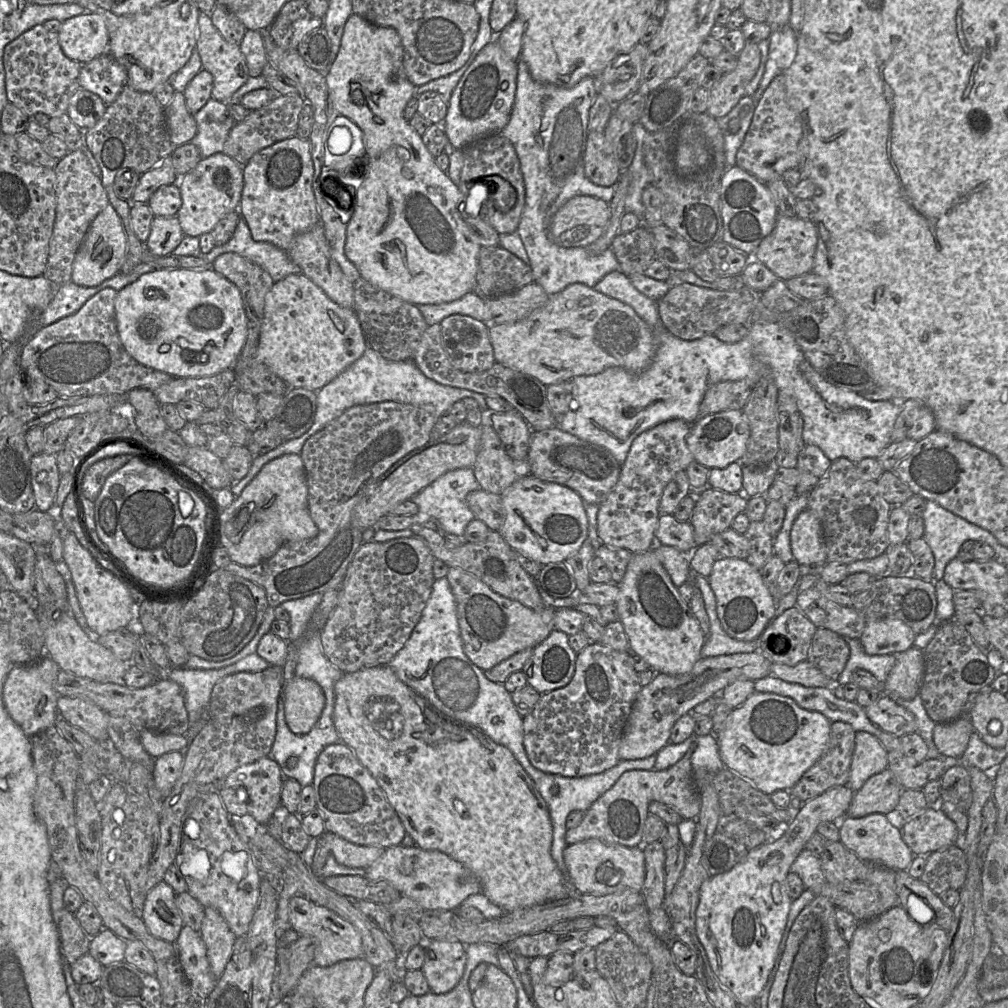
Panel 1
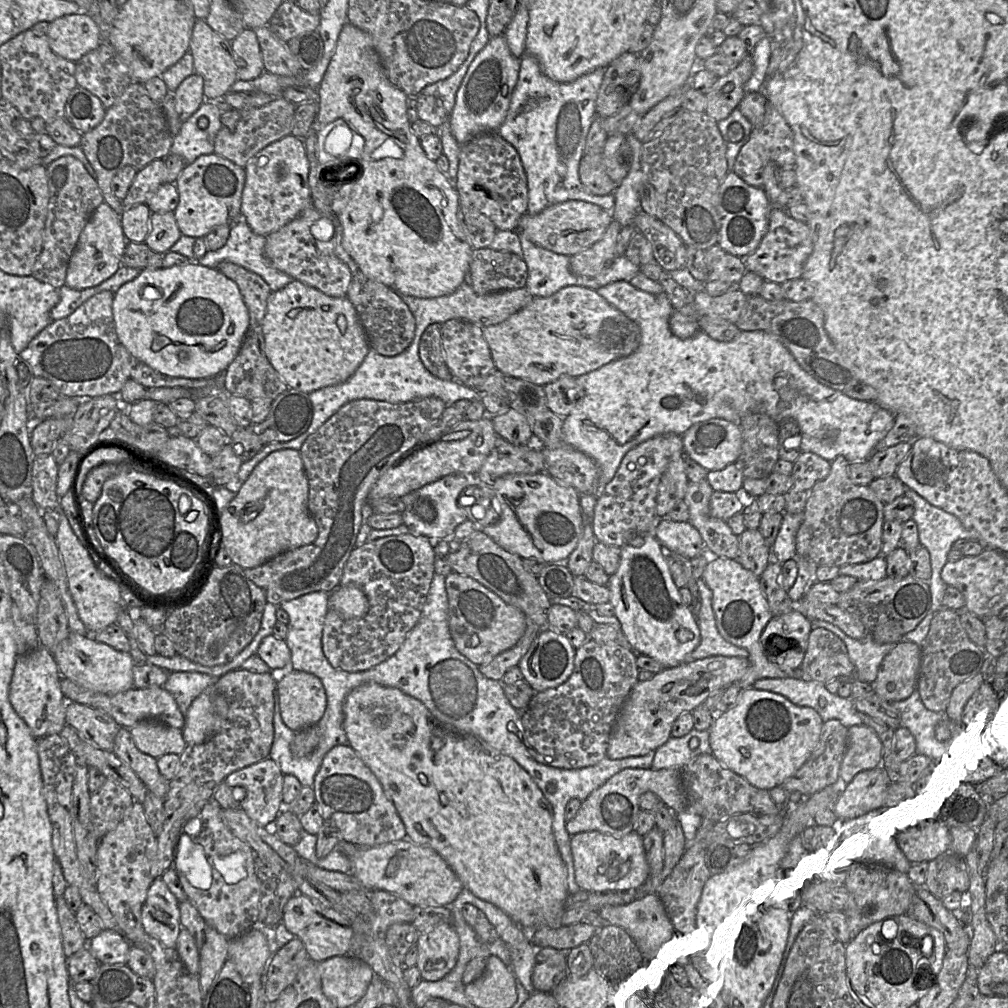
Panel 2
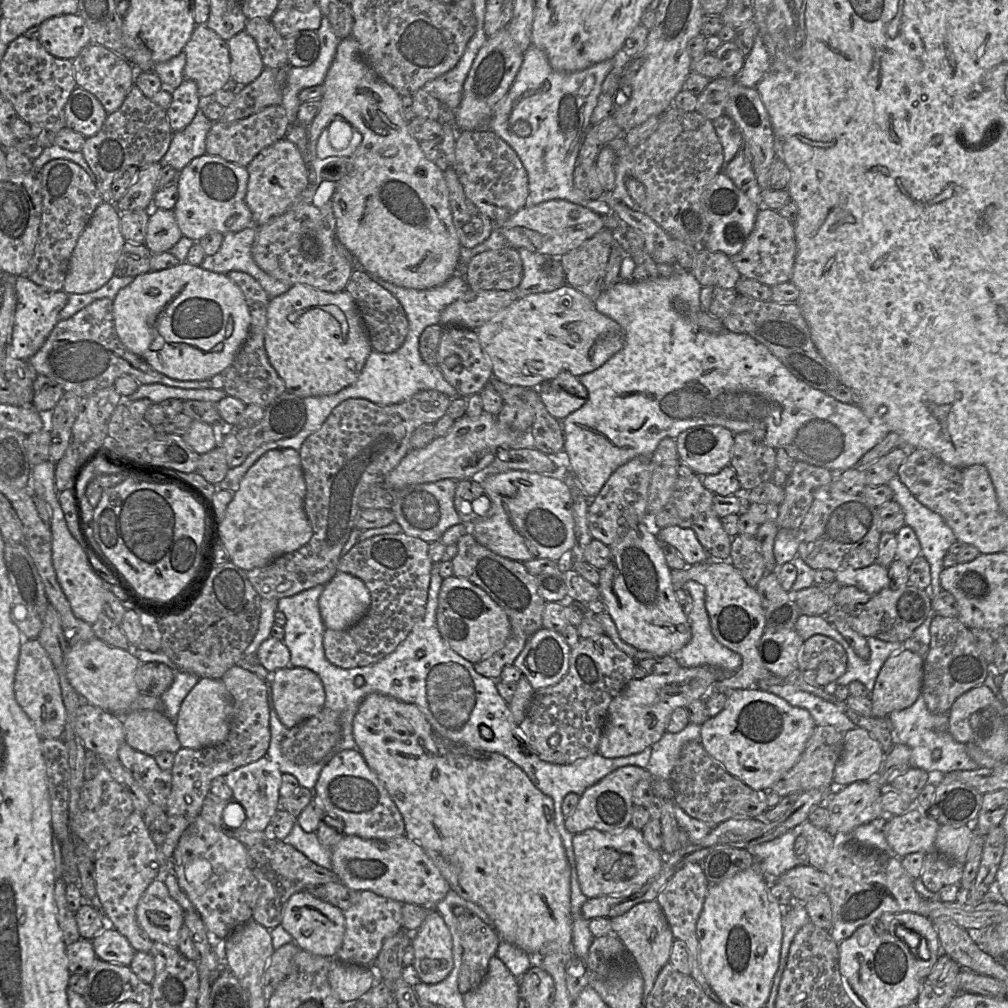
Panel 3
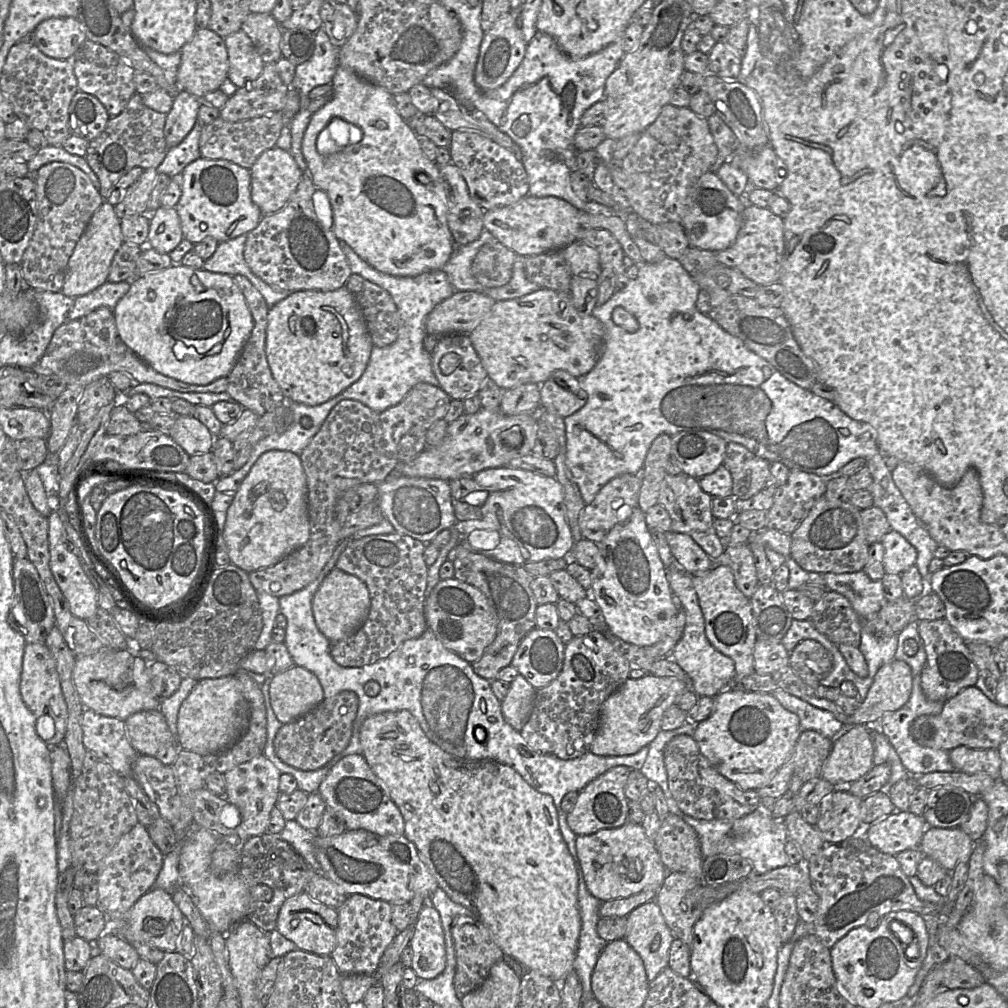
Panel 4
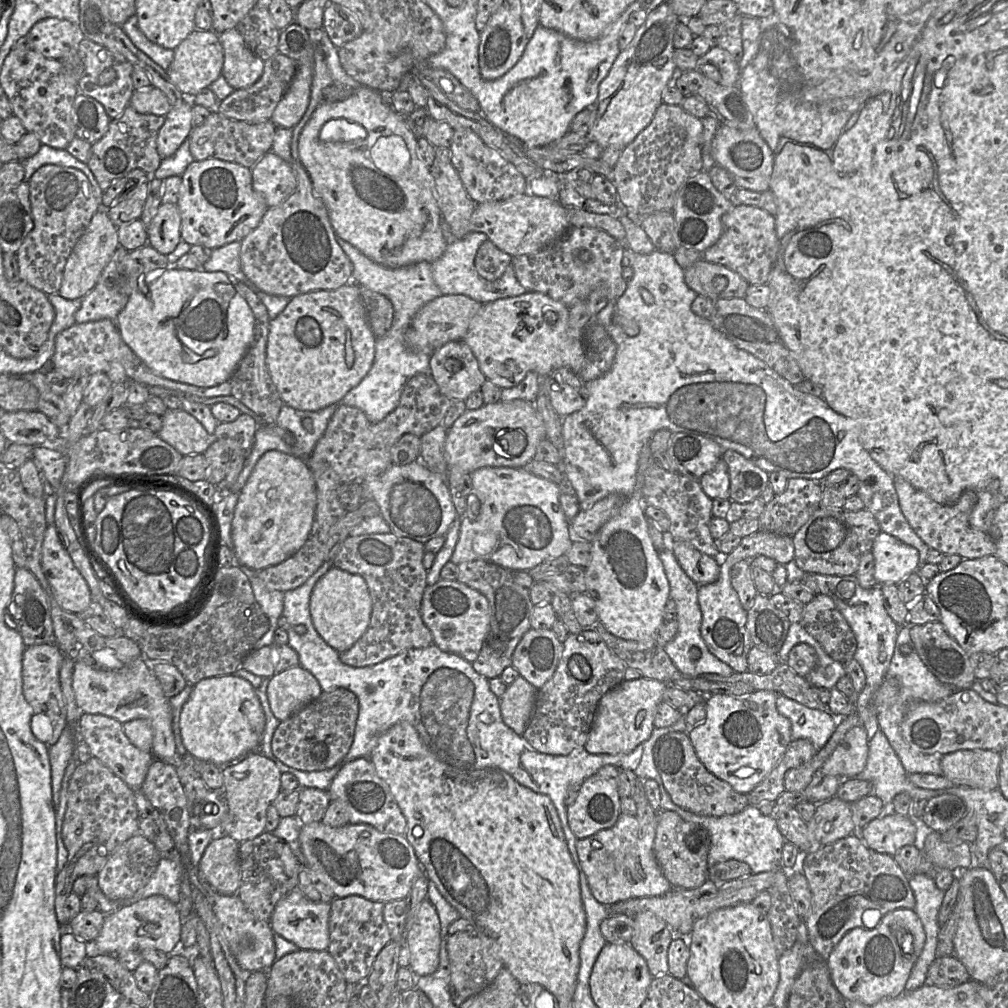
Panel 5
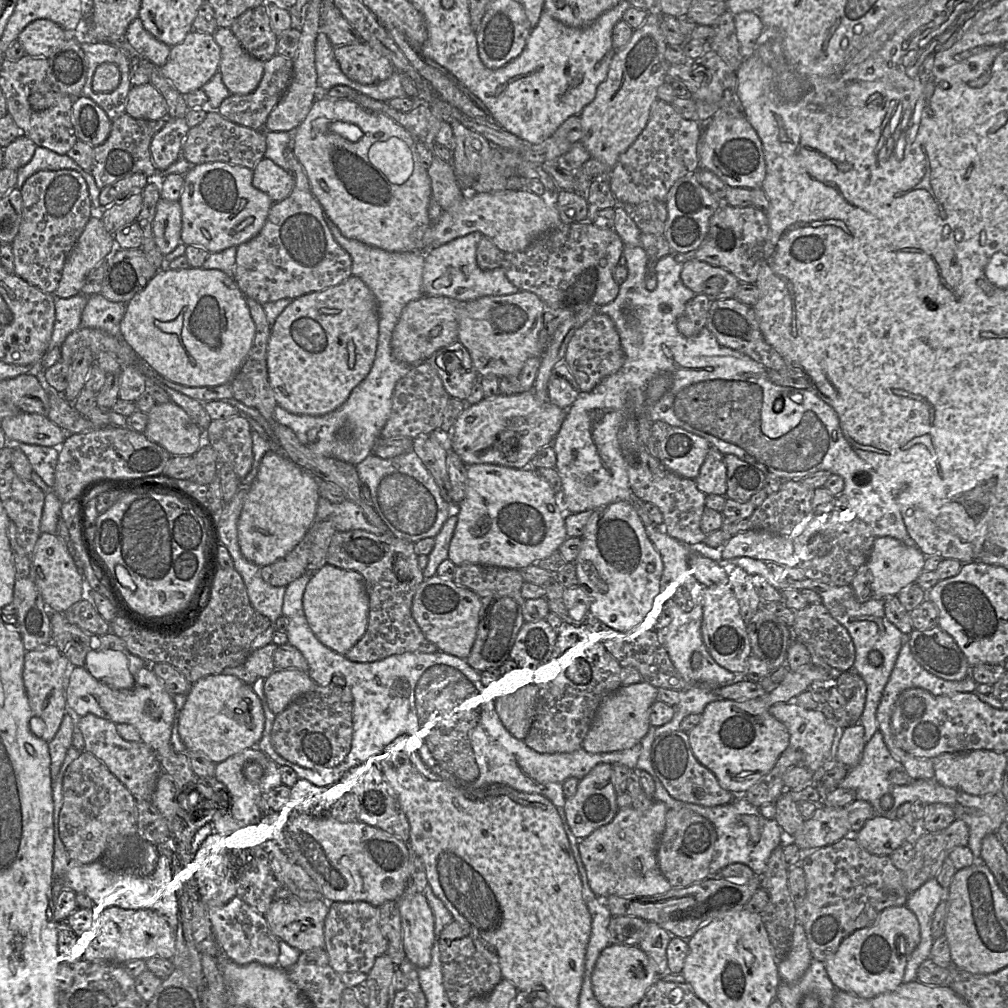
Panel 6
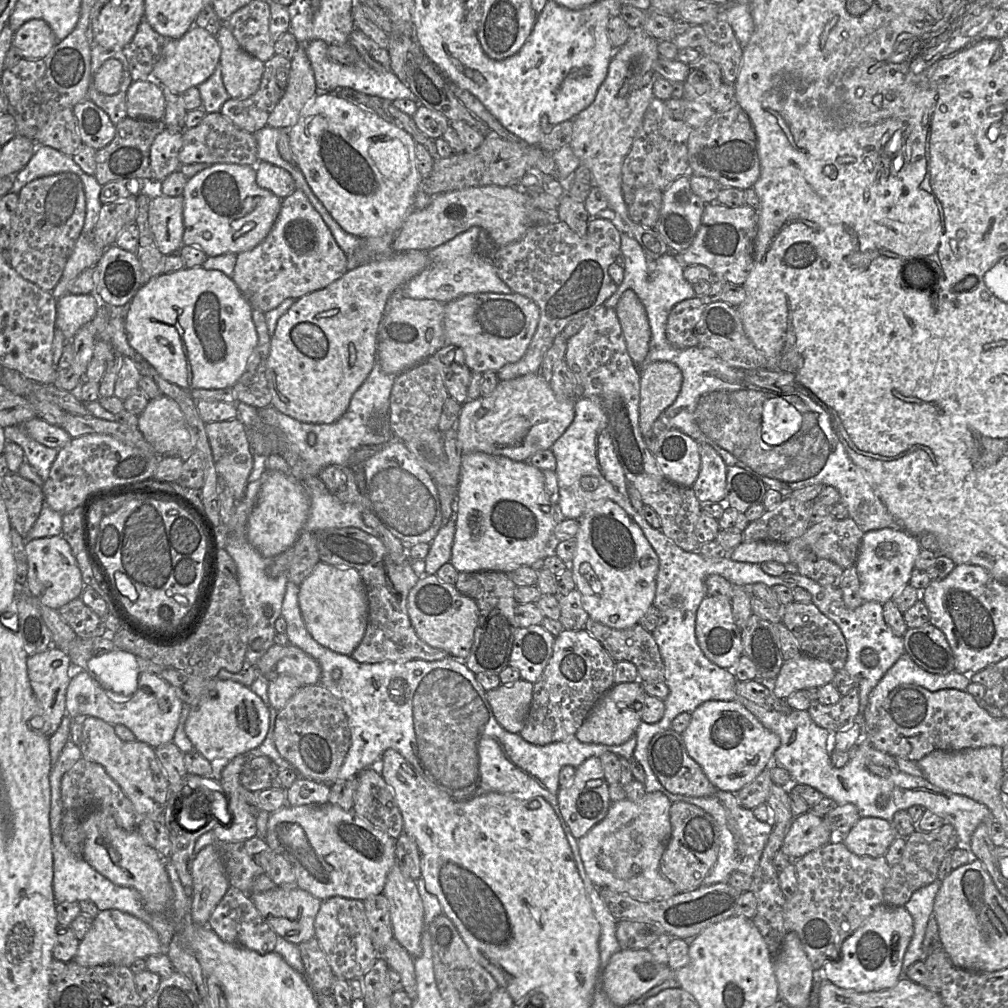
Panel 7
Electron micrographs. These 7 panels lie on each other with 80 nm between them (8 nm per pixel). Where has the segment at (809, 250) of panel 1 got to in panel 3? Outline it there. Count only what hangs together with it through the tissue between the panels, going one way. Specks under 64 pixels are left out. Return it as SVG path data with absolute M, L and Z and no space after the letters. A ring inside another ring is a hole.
M760 209L754 228L739 253L730 257L744 278L757 280L769 287L790 282L797 254L794 223L772 209Z

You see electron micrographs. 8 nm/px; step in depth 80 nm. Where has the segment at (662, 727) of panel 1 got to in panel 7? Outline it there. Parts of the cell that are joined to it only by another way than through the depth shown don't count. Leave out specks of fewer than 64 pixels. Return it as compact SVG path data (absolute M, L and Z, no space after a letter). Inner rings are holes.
M642 681L614 684L596 702L590 713L575 733L577 739L587 744L621 745L628 741L642 722L641 710L646 692Z

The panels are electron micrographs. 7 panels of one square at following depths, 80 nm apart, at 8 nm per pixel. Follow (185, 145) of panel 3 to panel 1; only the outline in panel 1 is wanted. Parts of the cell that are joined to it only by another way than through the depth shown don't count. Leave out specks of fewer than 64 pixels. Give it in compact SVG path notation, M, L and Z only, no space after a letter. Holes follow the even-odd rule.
M211 97L194 117L198 130L190 143L199 149L202 158L221 153L236 124L228 113L227 105Z

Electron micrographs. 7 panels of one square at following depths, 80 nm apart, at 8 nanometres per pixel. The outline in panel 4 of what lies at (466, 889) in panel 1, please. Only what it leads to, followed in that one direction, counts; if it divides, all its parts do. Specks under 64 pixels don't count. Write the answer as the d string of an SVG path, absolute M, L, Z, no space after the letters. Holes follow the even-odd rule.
M362 829L346 830L342 834L332 837L316 836L314 850L319 872L340 886L348 896L362 894L393 904L410 902L415 895L420 894L428 901L439 888L436 879L420 859L416 846L404 835L379 836Z

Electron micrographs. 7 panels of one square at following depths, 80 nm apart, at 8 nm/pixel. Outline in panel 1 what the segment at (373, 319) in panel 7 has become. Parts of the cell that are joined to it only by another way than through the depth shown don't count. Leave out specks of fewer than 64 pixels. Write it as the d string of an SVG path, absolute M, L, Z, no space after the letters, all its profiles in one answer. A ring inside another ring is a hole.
M304 274L286 276L266 294L257 356L289 388L319 391L356 362L366 347L354 309L333 302Z

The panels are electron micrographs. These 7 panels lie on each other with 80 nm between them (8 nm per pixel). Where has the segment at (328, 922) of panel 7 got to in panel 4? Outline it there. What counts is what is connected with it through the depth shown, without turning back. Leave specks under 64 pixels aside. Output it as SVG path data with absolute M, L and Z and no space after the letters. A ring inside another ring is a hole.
M353 894L337 909L337 913L336 947L330 954L337 968L342 975L376 975L384 951L398 933L391 922L392 904Z

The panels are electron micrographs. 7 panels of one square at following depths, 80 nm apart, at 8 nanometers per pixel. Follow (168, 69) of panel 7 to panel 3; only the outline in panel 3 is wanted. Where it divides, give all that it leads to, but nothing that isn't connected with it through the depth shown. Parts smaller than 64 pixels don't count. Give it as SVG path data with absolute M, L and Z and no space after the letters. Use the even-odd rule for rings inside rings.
M196 25L183 52L186 55L184 77L196 82L200 98L213 97L231 79L231 61L227 42L206 25Z

